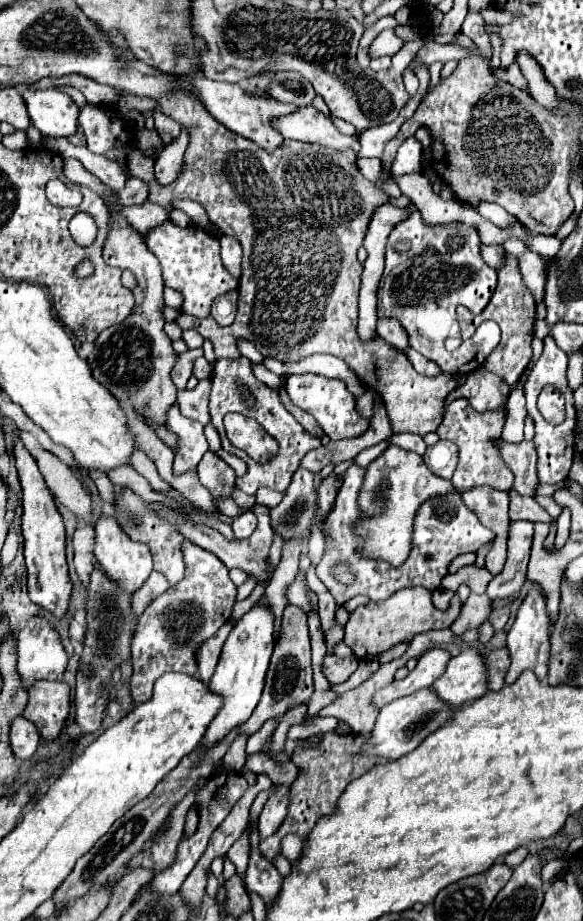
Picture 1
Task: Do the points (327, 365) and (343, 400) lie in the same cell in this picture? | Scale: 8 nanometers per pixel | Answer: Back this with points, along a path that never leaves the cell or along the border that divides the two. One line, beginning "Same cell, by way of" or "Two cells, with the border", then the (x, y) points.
Two cells, with the border (283, 378), (286, 378), (290, 375), (315, 373), (332, 379), (343, 380), (343, 382), (345, 382), (345, 384), (347, 385), (347, 388), (356, 397)

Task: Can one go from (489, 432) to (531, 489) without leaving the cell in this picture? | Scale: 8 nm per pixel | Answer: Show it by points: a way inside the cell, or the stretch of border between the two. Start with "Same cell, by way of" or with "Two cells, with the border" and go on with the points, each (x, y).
Two cells, with the border (502, 439), (496, 441), (496, 443), (500, 448), (503, 460), (514, 474), (512, 489)

